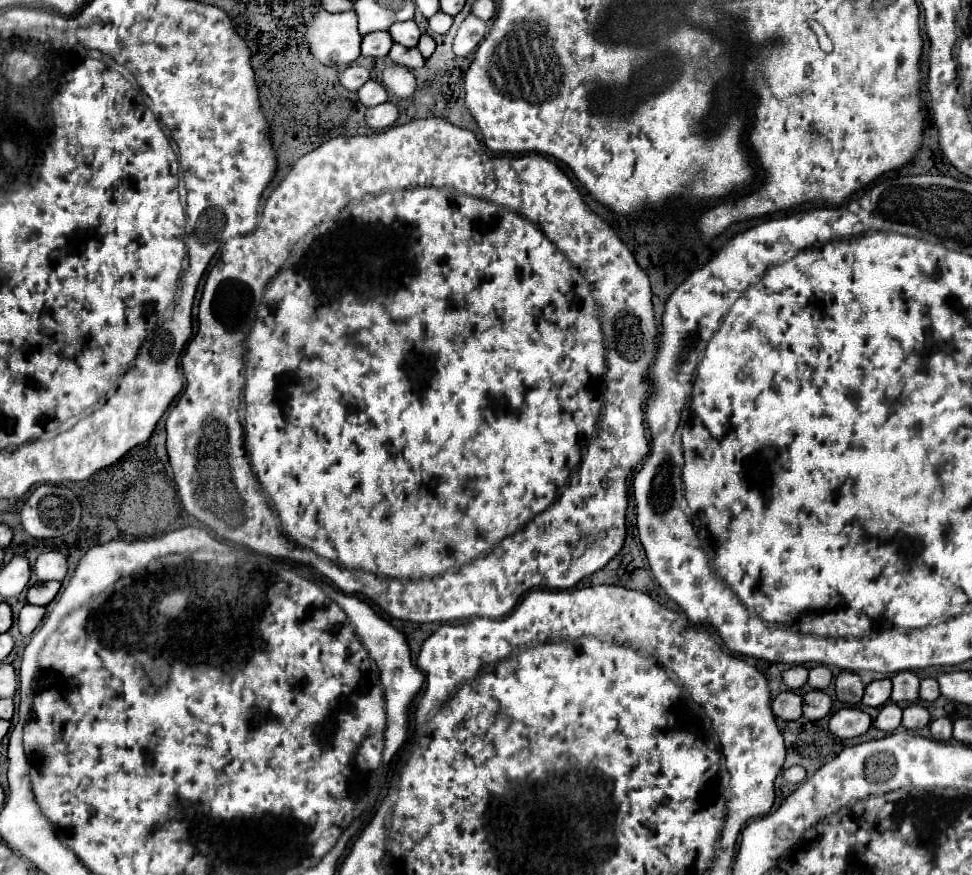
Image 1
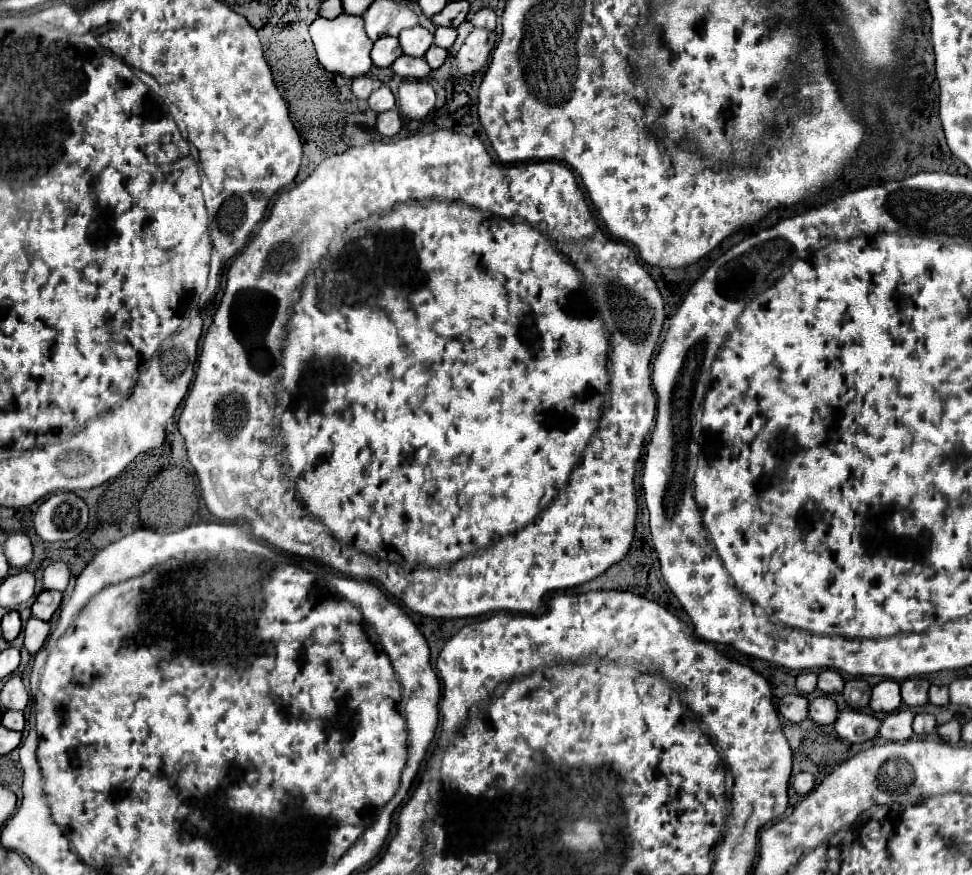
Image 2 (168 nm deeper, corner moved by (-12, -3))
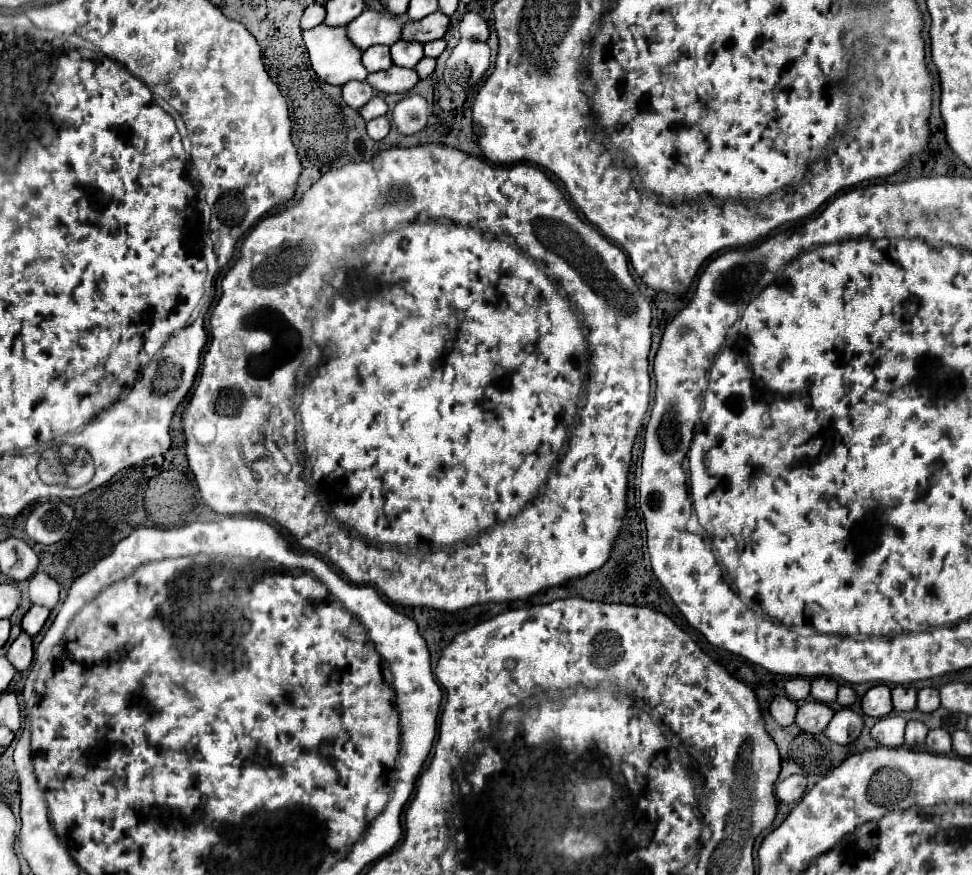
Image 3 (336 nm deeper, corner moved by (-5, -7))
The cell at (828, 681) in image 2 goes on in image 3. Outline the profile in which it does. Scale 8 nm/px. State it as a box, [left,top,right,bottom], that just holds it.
[811,677,837,703]

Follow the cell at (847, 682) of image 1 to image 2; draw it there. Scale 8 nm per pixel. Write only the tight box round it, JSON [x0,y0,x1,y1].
[842,679,872,709]

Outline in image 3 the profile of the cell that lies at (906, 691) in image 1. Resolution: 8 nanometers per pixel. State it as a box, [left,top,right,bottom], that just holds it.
[893,687,917,711]

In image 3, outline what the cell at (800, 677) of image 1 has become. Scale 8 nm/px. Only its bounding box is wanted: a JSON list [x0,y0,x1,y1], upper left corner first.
[785,677,811,701]

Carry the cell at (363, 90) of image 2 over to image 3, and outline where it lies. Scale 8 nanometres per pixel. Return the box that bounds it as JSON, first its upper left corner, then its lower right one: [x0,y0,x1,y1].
[343,81,375,109]

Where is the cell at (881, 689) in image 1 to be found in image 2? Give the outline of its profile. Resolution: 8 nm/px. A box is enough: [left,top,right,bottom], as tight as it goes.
[870,681,902,713]

